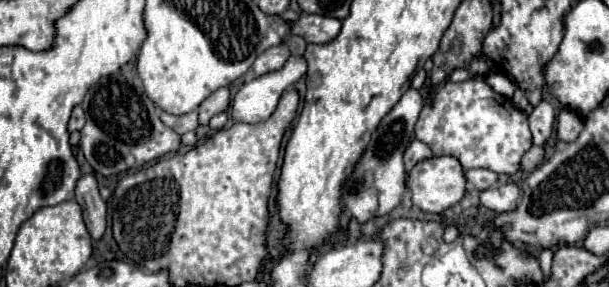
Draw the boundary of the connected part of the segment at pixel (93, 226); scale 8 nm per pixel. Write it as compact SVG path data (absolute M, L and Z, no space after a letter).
M85 175L77 181L75 199L83 209L85 225L87 225L91 239L99 241L105 233L105 227L107 227L107 205L99 195L97 181L93 175Z

